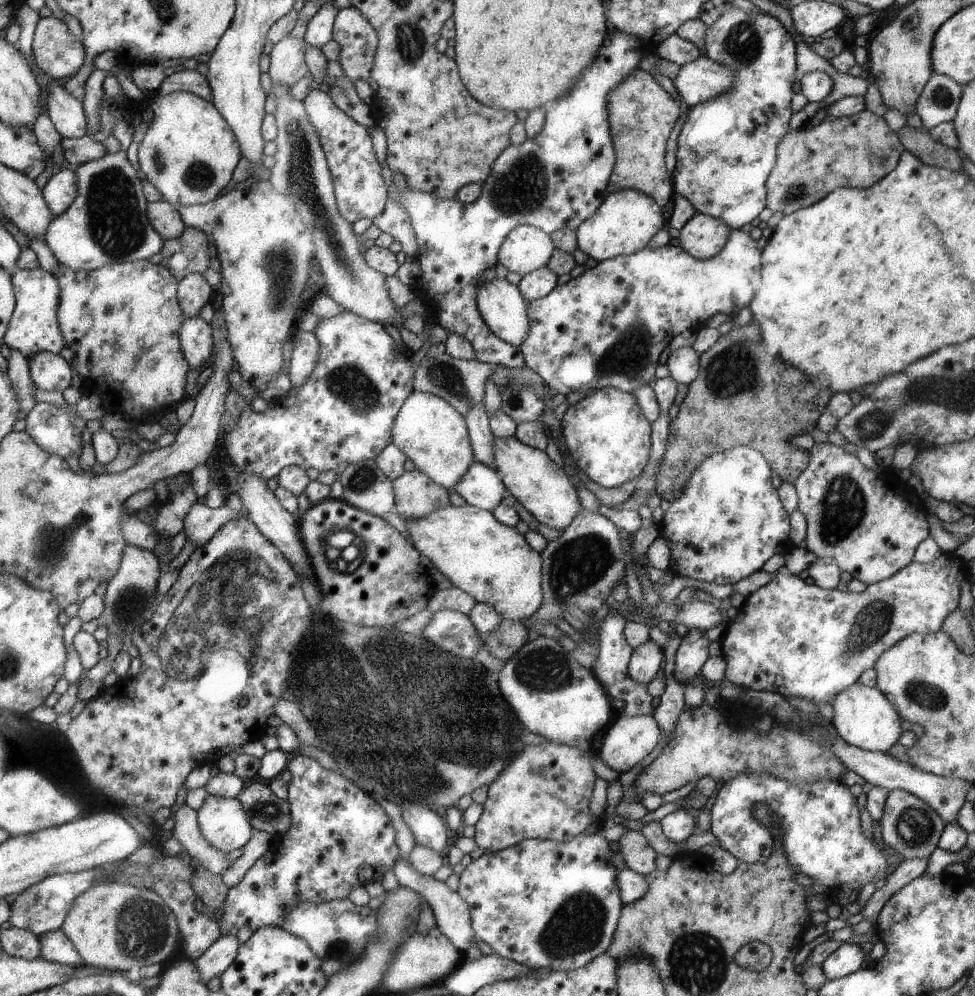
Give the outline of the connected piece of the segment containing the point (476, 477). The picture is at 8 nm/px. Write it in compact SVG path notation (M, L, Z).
M476 461L472 462L468 472L452 491L458 492L468 505L488 511L494 510L508 494L500 474L490 466Z

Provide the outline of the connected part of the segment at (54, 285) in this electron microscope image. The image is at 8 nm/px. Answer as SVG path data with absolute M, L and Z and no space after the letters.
M40 266L37 269L20 269L13 277L17 309L5 342L12 350L24 352L28 358L44 351L60 354L69 344L60 322L63 288L58 276Z

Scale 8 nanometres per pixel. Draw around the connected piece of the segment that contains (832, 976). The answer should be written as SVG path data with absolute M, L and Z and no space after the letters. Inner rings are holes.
M844 941L828 958L821 964L827 980L836 980L852 974L860 969L867 954L862 950L860 943L850 944Z

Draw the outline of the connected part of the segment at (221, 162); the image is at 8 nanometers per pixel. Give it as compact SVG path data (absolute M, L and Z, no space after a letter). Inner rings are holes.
M189 92L155 94L148 102L153 110L150 126L140 142L137 165L164 201L175 205L198 205L211 202L224 190L236 164L240 162L240 144L235 130L212 101Z

